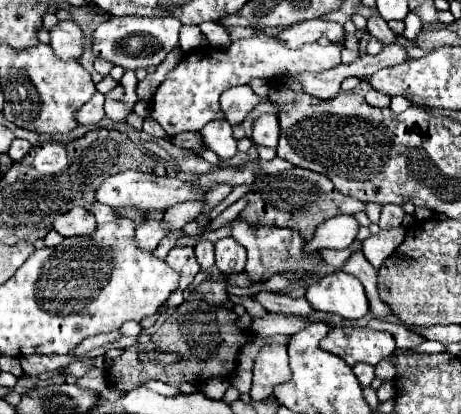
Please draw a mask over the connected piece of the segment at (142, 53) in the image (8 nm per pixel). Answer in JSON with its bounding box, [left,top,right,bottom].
[91,17,181,69]

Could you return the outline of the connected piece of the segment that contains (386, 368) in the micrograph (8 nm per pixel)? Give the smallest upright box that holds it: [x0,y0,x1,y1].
[375,357,395,379]

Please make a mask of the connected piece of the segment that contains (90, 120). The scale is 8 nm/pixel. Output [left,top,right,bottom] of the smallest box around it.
[75,93,105,125]

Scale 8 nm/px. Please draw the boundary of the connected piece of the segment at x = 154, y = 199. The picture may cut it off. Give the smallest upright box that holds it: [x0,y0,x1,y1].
[95,169,201,211]

